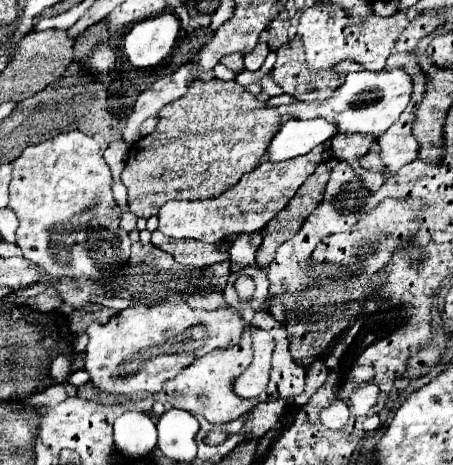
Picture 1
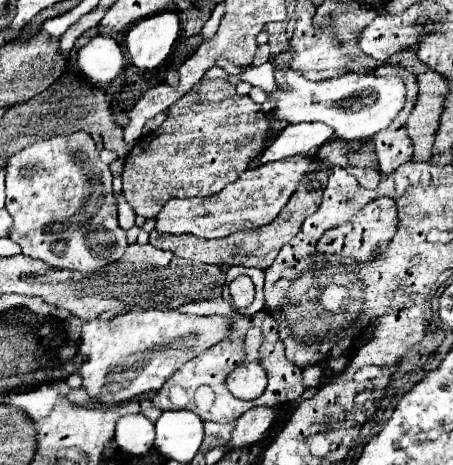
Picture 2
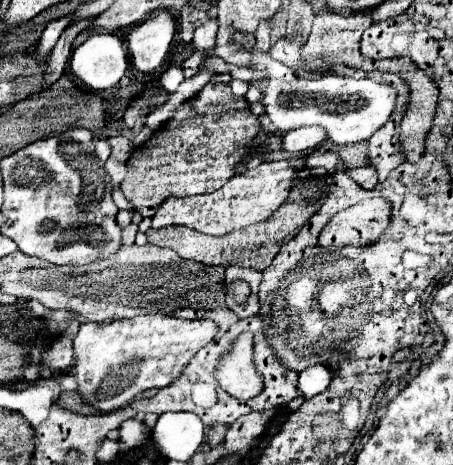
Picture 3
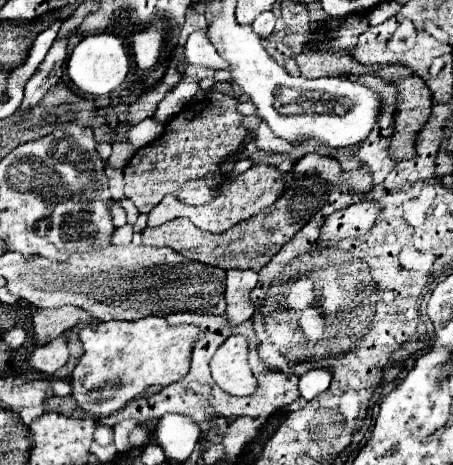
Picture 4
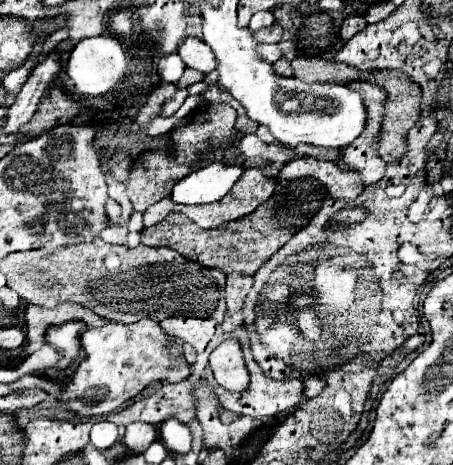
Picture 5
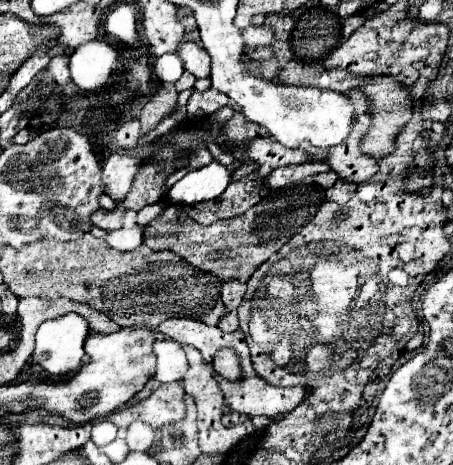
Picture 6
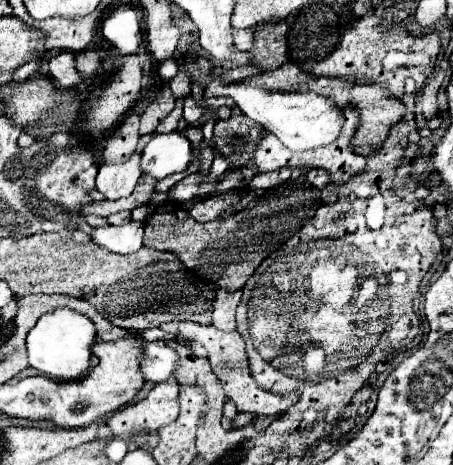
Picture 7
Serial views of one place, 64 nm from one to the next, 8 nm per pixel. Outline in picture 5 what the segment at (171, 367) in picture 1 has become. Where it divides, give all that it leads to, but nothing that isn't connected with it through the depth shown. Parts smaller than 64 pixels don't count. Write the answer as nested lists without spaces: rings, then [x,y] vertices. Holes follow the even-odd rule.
[[[140,320],[134,324],[120,324],[120,322],[112,322],[108,326],[102,328],[90,328],[82,334],[82,348],[86,352],[86,358],[80,362],[76,374],[72,376],[72,380],[62,388],[60,394],[56,394],[54,398],[64,402],[66,408],[80,416],[80,418],[94,418],[94,416],[104,416],[110,414],[114,410],[118,410],[124,402],[128,402],[130,398],[134,398],[136,394],[140,394],[148,384],[152,382],[164,382],[166,378],[166,368],[174,364],[176,356],[168,354],[164,348],[170,344],[166,340],[166,334],[162,332],[162,328],[158,326],[158,322],[154,320]]]

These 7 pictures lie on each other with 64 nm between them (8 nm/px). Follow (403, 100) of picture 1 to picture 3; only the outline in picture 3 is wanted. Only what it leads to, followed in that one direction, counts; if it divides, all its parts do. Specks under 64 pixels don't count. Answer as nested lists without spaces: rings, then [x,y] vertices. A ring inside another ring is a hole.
[[[232,30],[230,44],[250,54],[250,60],[244,64],[250,72],[264,72],[262,80],[250,80],[250,86],[258,86],[262,92],[260,104],[264,106],[264,114],[276,126],[276,130],[284,136],[284,132],[292,132],[296,128],[320,126],[326,130],[328,140],[336,146],[356,144],[368,140],[384,122],[390,118],[396,104],[396,90],[378,84],[366,78],[354,76],[336,76],[324,74],[318,80],[298,78],[288,66],[274,60],[270,54],[262,52],[256,44],[256,38],[246,32]]]

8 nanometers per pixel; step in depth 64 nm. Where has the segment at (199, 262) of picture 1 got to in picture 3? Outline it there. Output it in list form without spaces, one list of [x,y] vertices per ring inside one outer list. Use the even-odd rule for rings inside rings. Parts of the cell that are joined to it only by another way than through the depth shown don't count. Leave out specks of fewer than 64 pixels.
[[[306,176],[298,178],[296,184],[292,186],[292,192],[288,194],[288,200],[272,214],[268,220],[262,220],[260,224],[250,224],[248,228],[234,230],[224,236],[208,236],[202,232],[194,232],[194,228],[162,228],[154,230],[150,228],[146,232],[148,242],[156,246],[166,246],[172,248],[178,256],[186,260],[196,260],[202,264],[212,264],[212,266],[242,266],[242,268],[254,268],[254,270],[264,270],[270,266],[274,256],[280,252],[280,248],[300,232],[300,228],[308,222],[308,218],[324,204],[324,188],[326,186],[326,176]]]

